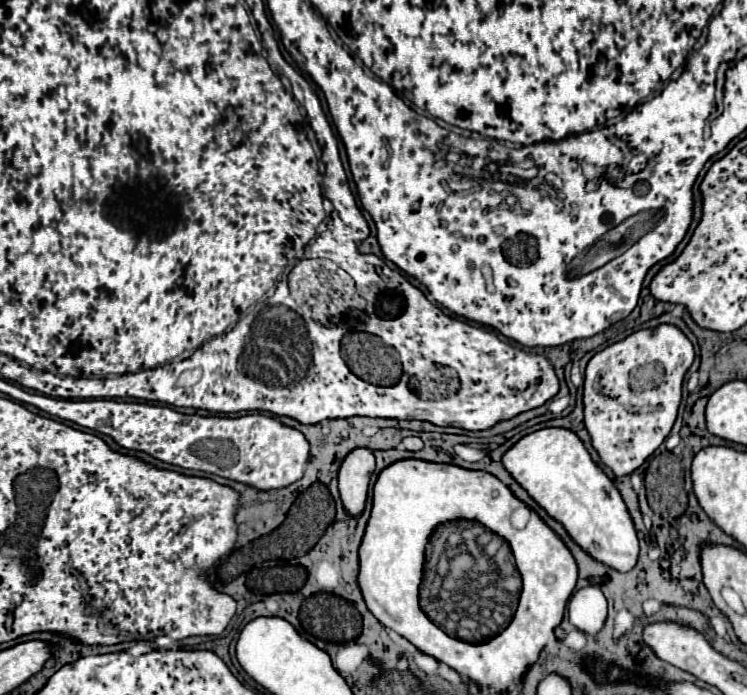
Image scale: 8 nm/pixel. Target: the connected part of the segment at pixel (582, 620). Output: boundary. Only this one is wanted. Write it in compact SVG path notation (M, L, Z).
M584 587L576 591L568 603L570 623L584 633L596 635L608 615L608 603L598 587Z

